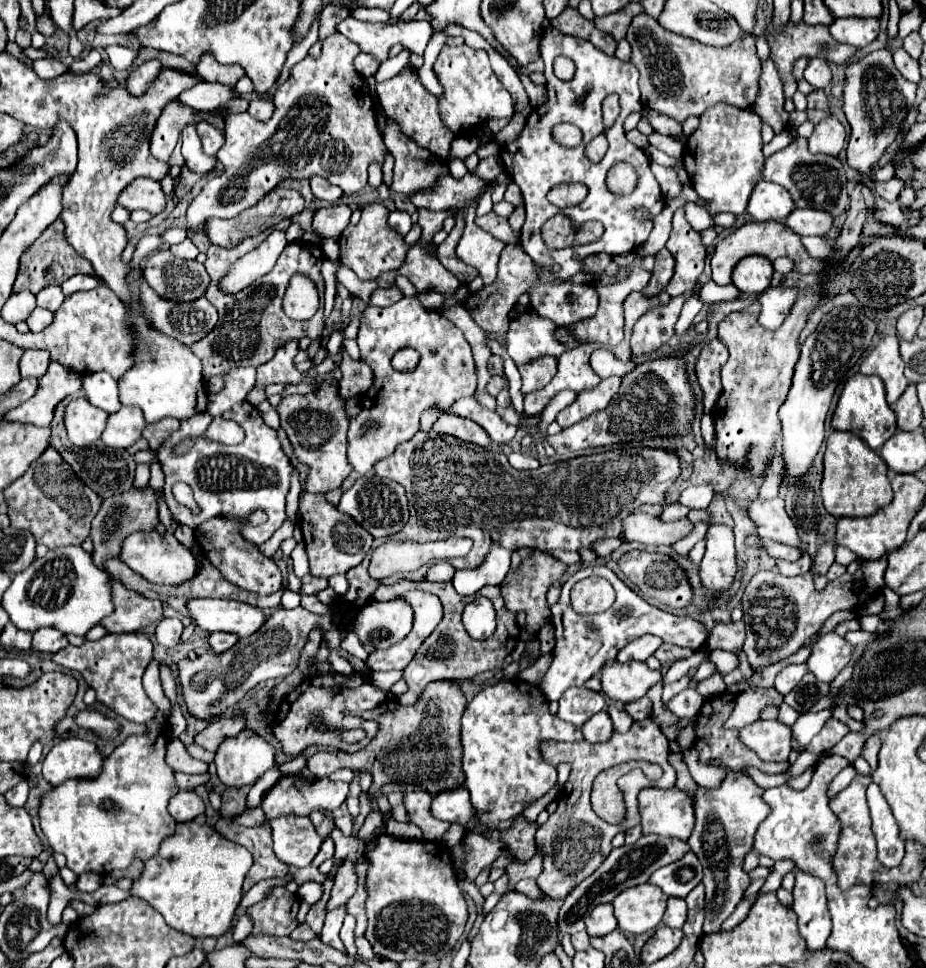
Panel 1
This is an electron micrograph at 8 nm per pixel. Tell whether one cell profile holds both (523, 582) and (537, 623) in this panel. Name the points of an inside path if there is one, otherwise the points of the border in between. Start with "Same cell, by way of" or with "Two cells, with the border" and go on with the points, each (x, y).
Same cell, by way of (529, 604)

